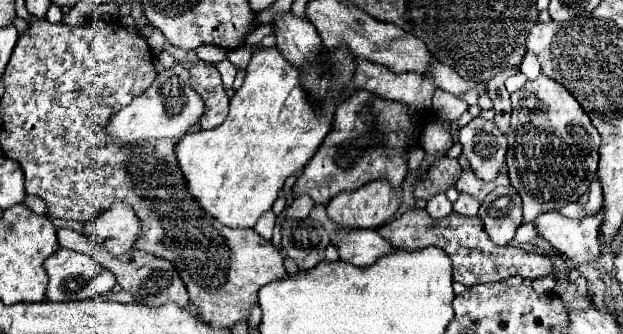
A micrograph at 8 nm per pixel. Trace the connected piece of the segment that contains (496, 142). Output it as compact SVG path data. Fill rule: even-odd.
M473 118L459 130L459 142L463 144L463 156L469 160L477 178L489 182L501 172L505 164L507 138L497 130L493 121Z

